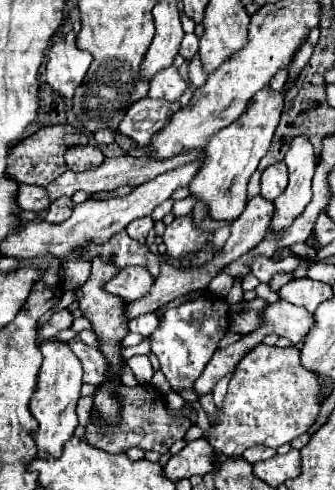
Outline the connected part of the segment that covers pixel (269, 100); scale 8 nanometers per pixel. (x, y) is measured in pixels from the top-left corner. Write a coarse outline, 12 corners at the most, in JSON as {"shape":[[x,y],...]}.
{"shape":[[264,87],[208,139],[190,181],[210,217],[234,221],[280,123]]}

